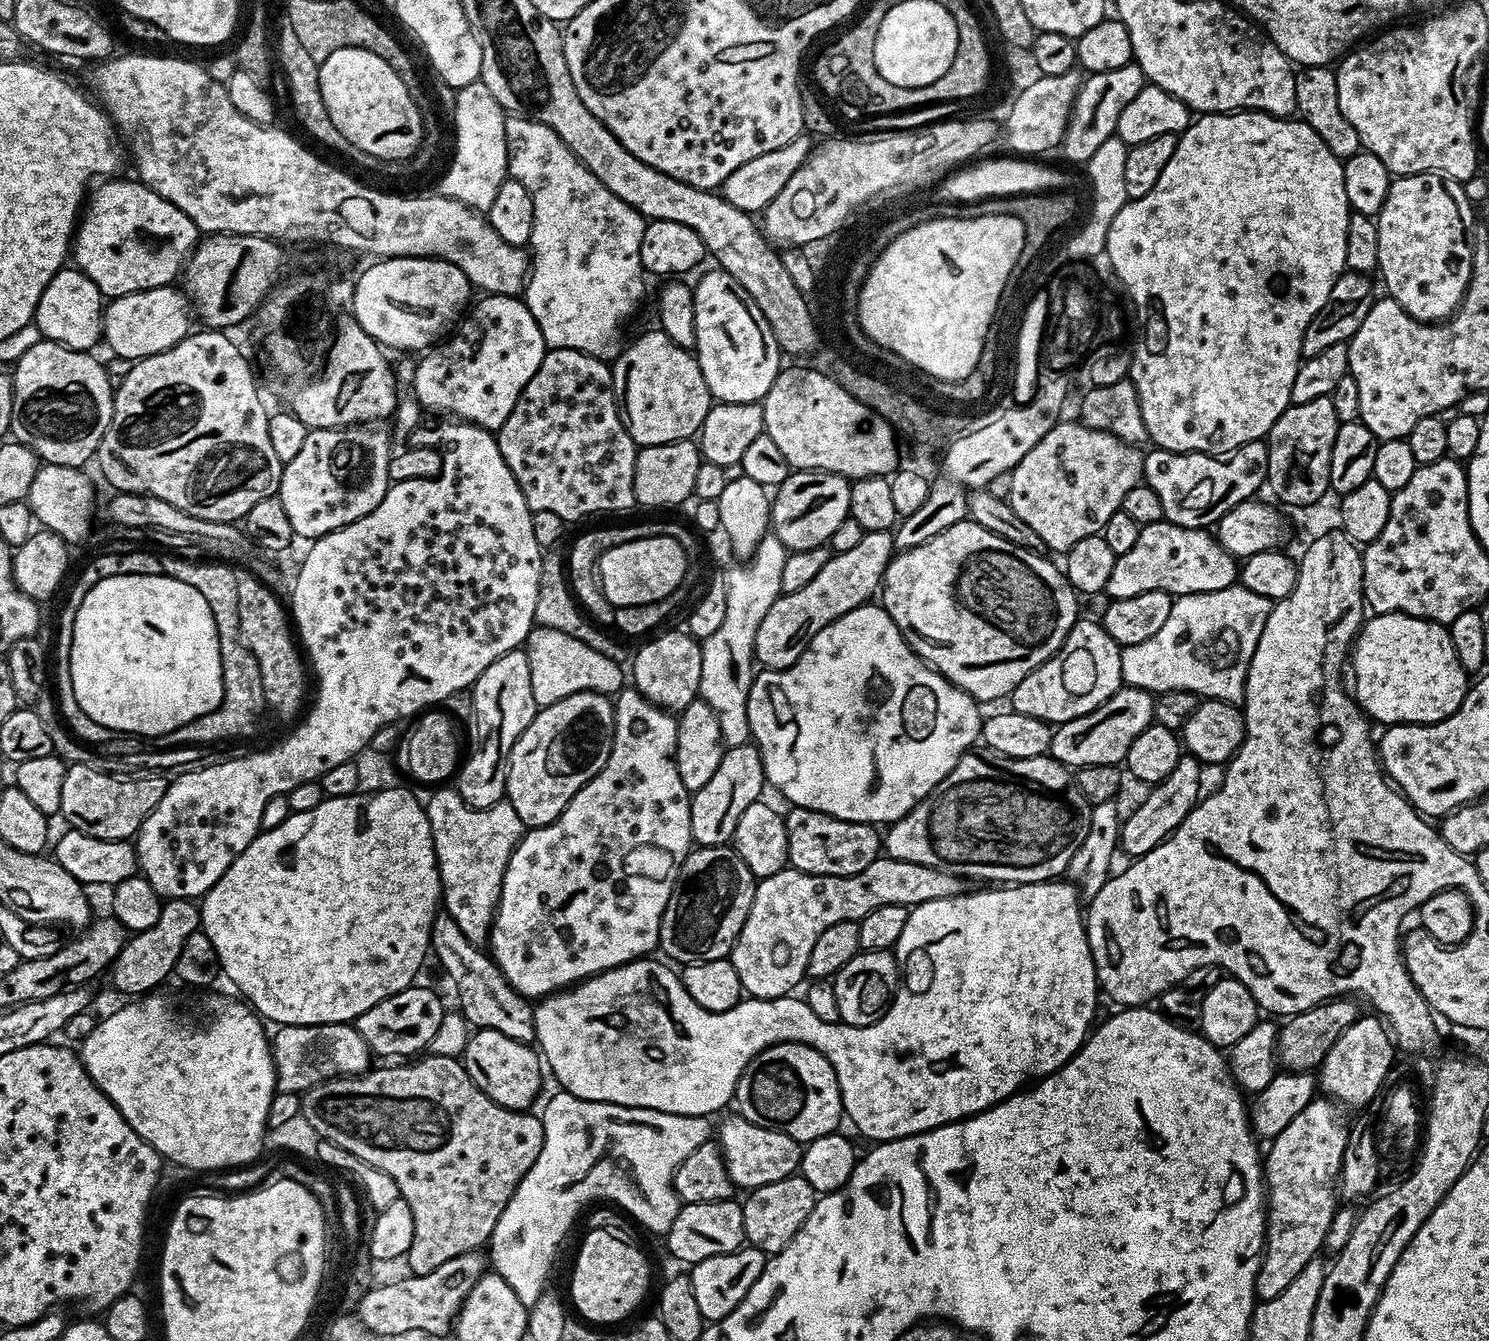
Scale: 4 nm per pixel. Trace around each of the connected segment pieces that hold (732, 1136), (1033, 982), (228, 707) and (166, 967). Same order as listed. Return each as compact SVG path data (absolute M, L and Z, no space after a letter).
M733 1114L729 1120L718 1124L718 1143L720 1153L724 1155L724 1165L737 1189L751 1190L758 1186L770 1186L770 1182L779 1182L781 1178L797 1175L800 1166L800 1141L790 1138L790 1134L777 1128L758 1126L745 1116Z
M1057 878L1055 880L1043 880L1037 884L1013 884L1011 886L988 886L985 892L975 892L969 890L962 892L958 896L951 896L950 898L938 898L934 902L922 902L915 905L909 911L906 918L906 926L902 929L902 938L898 938L894 955L898 961L899 971L902 973L902 979L899 981L898 987L892 997L891 1004L888 1005L888 1010L883 1012L878 1022L874 1022L870 1026L850 1026L843 1022L835 1024L827 1024L822 1022L822 1018L817 1018L810 1010L810 1006L799 995L789 994L787 996L779 996L773 1000L758 1000L755 998L742 998L730 1010L722 1010L721 1012L711 1012L702 1006L698 1006L698 1002L694 1002L694 998L690 998L690 994L686 990L683 979L679 975L676 976L667 968L667 963L659 964L658 961L652 960L656 958L641 958L639 960L631 960L628 964L623 964L617 968L611 968L605 972L599 972L598 975L592 976L589 980L582 980L578 984L573 984L570 988L565 988L562 992L554 992L551 996L543 997L535 1005L534 1008L534 1026L536 1027L535 1043L538 1045L538 1051L542 1057L543 1063L546 1065L547 1071L556 1075L556 1080L560 1083L559 1087L563 1091L574 1094L583 1100L593 1100L594 1102L606 1102L607 1104L617 1104L618 1106L630 1106L631 1108L649 1108L650 1110L662 1110L666 1114L682 1114L683 1116L706 1116L711 1117L712 1112L716 1112L719 1108L724 1108L727 1104L733 1103L736 1087L742 1078L742 1074L746 1070L746 1066L753 1058L762 1050L766 1050L775 1044L809 1044L810 1047L818 1050L830 1062L830 1066L834 1066L834 1074L838 1078L838 1086L842 1094L842 1102L844 1103L845 1117L865 1136L866 1139L872 1140L868 1142L883 1142L886 1140L897 1140L898 1138L906 1138L914 1134L922 1134L923 1132L933 1132L935 1128L941 1128L947 1124L953 1124L959 1120L965 1120L967 1116L976 1116L980 1112L986 1111L988 1108L993 1108L998 1102L1002 1102L1006 1097L1013 1096L1016 1092L1021 1091L1025 1086L1031 1085L1033 1082L1048 1076L1052 1072L1057 1072L1061 1066L1068 1060L1071 1060L1073 1054L1084 1044L1088 1039L1089 1032L1094 1027L1096 1016L1096 992L1098 996L1098 981L1096 979L1096 967L1094 966L1094 958L1092 951L1088 945L1088 929L1086 927L1086 916L1082 911L1082 897L1075 884L1065 882L1063 879Z
M160 556L160 575L178 578L178 582L186 582L186 586L194 586L202 598L210 605L210 614L214 614L216 629L220 635L220 657L222 658L222 682L224 683L224 700L210 714L202 718L194 718L194 722L186 722L186 726L178 726L178 730L170 730L170 734L162 734L158 738L159 751L169 752L171 748L189 746L209 746L219 740L236 740L239 736L248 736L256 728L260 715L266 712L264 691L262 690L262 670L258 670L258 662L254 654L242 642L238 626L238 610L235 609L236 572L224 562L201 562L183 560L180 556Z
M164 900L160 909L160 921L150 930L135 933L124 945L123 950L118 954L115 964L110 969L110 977L116 983L116 988L120 992L125 992L128 998L139 998L145 994L151 993L167 976L171 977L176 971L178 954L182 954L182 945L190 934L201 931L200 910L193 901L190 900Z

